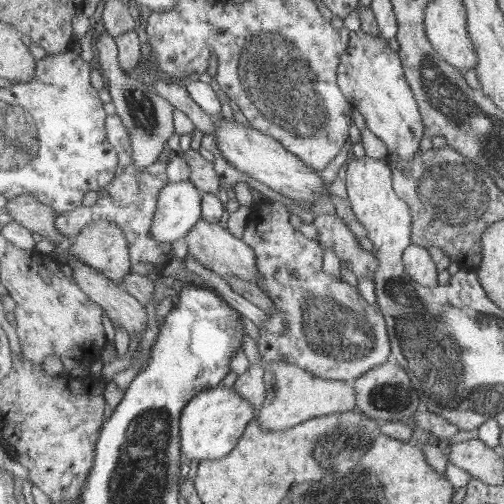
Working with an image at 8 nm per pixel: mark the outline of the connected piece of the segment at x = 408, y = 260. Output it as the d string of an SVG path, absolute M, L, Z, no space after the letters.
M411 244L406 248L403 256L406 272L409 273L418 284L434 288L438 285L438 268L425 246Z

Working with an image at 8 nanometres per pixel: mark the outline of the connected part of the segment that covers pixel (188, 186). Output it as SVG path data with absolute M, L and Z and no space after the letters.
M192 180L170 183L160 196L158 212L152 227L152 236L162 244L174 244L187 238L190 231L203 219L204 192Z

